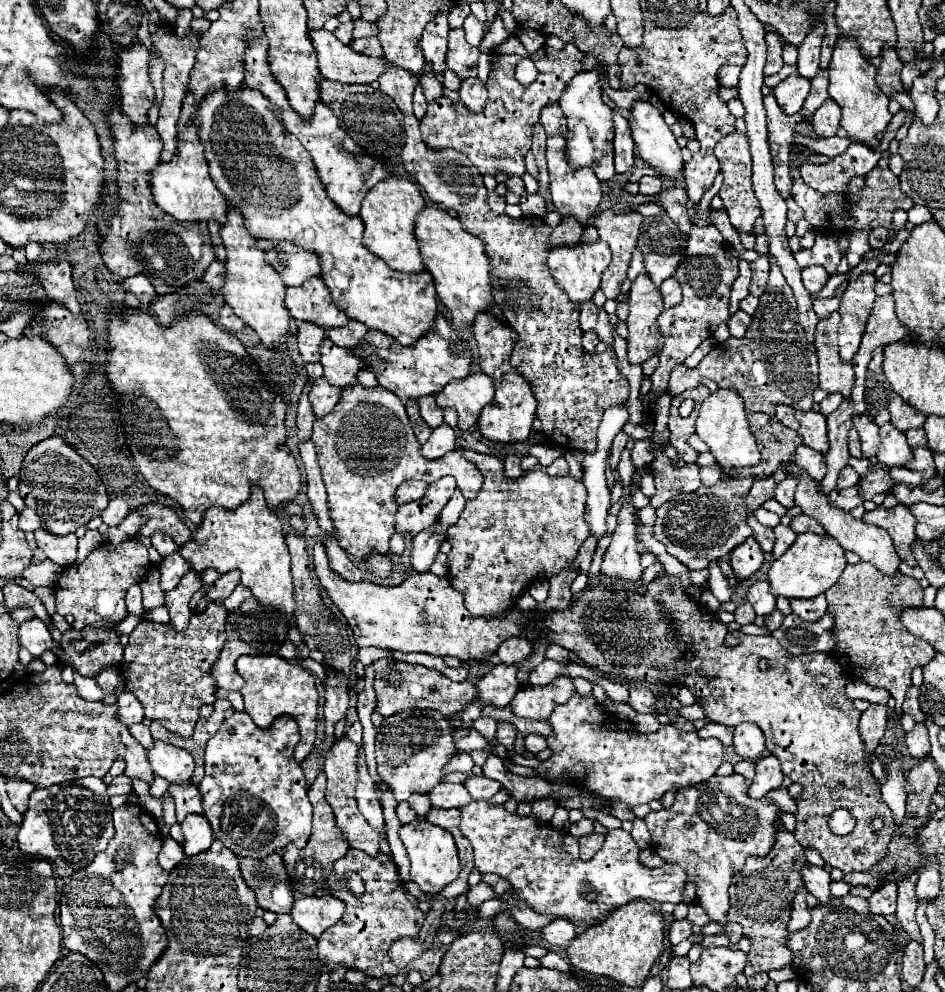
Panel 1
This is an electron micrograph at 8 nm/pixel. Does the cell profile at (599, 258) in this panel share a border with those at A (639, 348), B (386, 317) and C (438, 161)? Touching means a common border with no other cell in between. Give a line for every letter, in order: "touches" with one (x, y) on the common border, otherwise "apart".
A: apart
B: apart
C: touches (552, 276)

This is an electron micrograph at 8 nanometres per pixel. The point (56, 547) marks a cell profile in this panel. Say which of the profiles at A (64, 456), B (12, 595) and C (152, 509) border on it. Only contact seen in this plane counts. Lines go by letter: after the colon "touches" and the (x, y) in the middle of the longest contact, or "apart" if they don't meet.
A: touches (56, 534)
B: apart
C: apart

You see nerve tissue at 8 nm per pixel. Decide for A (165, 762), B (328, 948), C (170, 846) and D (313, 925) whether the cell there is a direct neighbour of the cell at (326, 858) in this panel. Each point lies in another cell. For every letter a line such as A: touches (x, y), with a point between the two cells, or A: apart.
A: apart
B: touches (333, 867)
C: apart
D: touches (305, 895)

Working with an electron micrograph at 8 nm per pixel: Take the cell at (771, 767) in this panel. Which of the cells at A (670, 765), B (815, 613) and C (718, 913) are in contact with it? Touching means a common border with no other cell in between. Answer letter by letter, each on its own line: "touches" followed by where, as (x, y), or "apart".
A: apart
B: apart
C: touches (751, 796)

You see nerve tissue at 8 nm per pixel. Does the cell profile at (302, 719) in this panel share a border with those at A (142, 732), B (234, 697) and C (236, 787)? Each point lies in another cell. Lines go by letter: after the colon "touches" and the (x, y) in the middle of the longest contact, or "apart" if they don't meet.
A: apart
B: touches (242, 700)
C: touches (273, 723)

